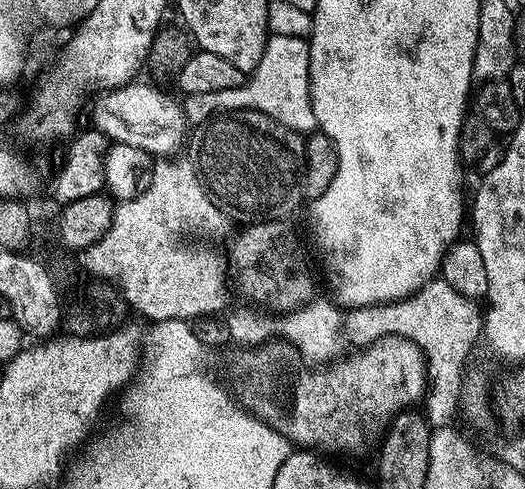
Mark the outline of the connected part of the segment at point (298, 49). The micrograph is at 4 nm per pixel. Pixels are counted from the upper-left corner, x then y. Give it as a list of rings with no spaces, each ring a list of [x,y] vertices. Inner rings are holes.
[[[270,34],[261,61],[242,84],[224,91],[188,93],[182,98],[184,122],[198,127],[212,116],[239,109],[259,110],[270,118],[275,116],[271,109],[307,109],[307,117],[316,117],[308,77],[310,50],[310,42],[306,38]]]

